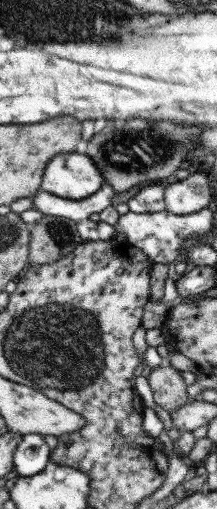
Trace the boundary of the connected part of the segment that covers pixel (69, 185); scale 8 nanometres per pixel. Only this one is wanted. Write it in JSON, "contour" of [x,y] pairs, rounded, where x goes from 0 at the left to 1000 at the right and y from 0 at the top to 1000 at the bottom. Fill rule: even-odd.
{"contour":[[[290,301],[217,320],[184,373],[309,393],[382,393],[484,360],[465,336],[410,308]]]}

